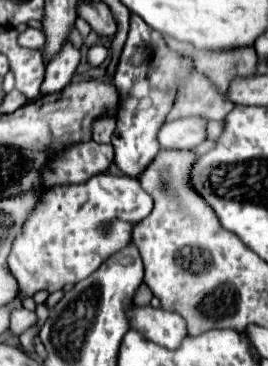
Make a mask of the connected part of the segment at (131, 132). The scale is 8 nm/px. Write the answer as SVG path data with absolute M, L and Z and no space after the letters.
M130 16L130 30L128 30L128 40L122 48L120 62L114 74L114 84L126 92L126 108L122 108L122 120L116 120L116 130L114 130L114 166L130 176L138 178L150 162L156 158L160 152L160 144L156 140L158 130L162 128L176 96L176 88L180 84L182 74L190 68L192 60L176 54L166 48L162 34L150 28L140 16Z

